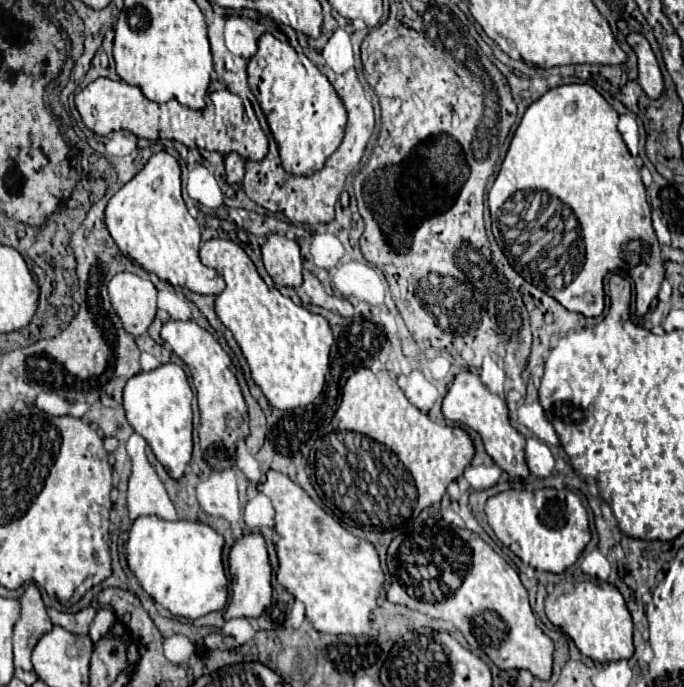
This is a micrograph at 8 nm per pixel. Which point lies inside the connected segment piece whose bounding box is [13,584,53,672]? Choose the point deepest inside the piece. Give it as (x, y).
(34, 622)

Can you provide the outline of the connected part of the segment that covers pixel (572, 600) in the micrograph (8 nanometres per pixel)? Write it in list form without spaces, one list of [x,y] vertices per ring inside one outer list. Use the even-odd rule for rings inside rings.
[[[581,574],[581,576],[573,576],[573,578],[565,578],[563,582],[555,584],[553,592],[547,594],[545,598],[545,614],[547,618],[559,626],[567,636],[573,638],[575,646],[589,656],[595,662],[609,662],[609,660],[627,660],[633,656],[633,620],[631,614],[627,610],[625,598],[621,596],[621,592],[611,584],[611,582],[591,582],[589,576]]]

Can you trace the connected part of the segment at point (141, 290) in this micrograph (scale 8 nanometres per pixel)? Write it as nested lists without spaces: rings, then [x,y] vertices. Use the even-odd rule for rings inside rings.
[[[119,272],[111,278],[107,292],[111,306],[121,318],[125,330],[131,336],[145,334],[157,310],[157,290],[153,282],[131,272]]]

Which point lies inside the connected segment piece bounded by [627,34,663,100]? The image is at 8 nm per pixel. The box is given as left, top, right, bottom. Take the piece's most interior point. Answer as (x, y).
(650, 78)

